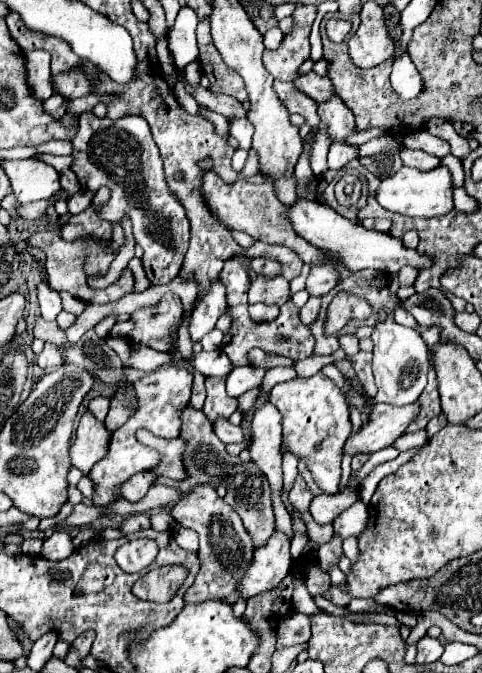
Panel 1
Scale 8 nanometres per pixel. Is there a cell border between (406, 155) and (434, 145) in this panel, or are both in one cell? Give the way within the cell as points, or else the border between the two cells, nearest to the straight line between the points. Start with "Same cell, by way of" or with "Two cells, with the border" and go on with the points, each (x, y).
Two cells, with the border (404, 147), (410, 149), (419, 149), (423, 152), (427, 152), (427, 154), (432, 154), (433, 156), (441, 158)

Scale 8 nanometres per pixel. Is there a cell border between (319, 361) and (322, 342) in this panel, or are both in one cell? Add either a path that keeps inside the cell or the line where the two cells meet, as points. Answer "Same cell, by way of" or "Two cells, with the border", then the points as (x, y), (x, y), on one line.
Two cells, with the border (313, 355), (329, 356), (333, 354), (335, 351), (337, 351), (340, 347)

